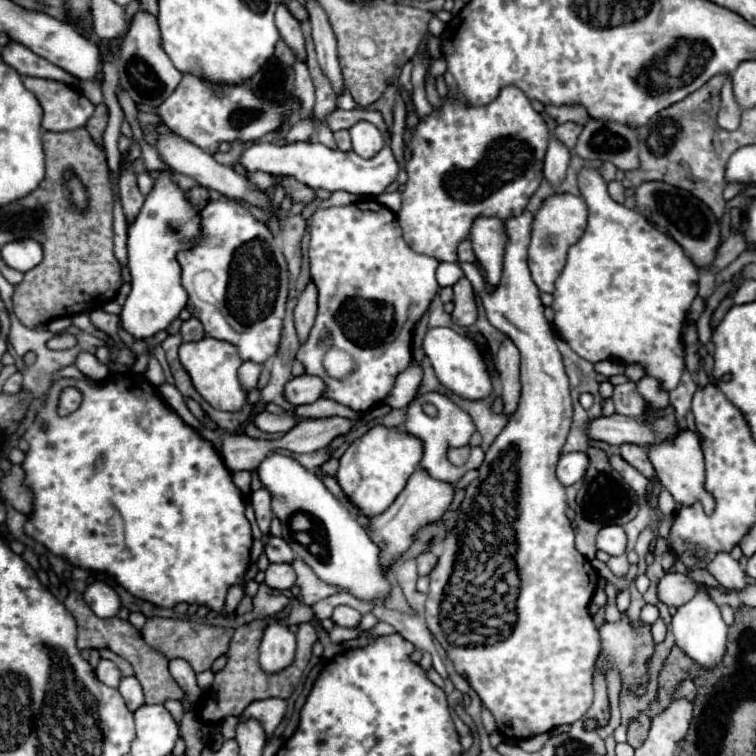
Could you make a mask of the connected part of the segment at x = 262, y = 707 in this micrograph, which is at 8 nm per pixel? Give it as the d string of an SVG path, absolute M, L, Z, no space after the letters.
M267 698L267 700L257 700L257 702L251 702L243 714L241 714L241 720L249 720L249 718L255 718L261 722L265 734L271 738L275 728L279 726L279 722L283 720L285 716L285 700L281 698Z

